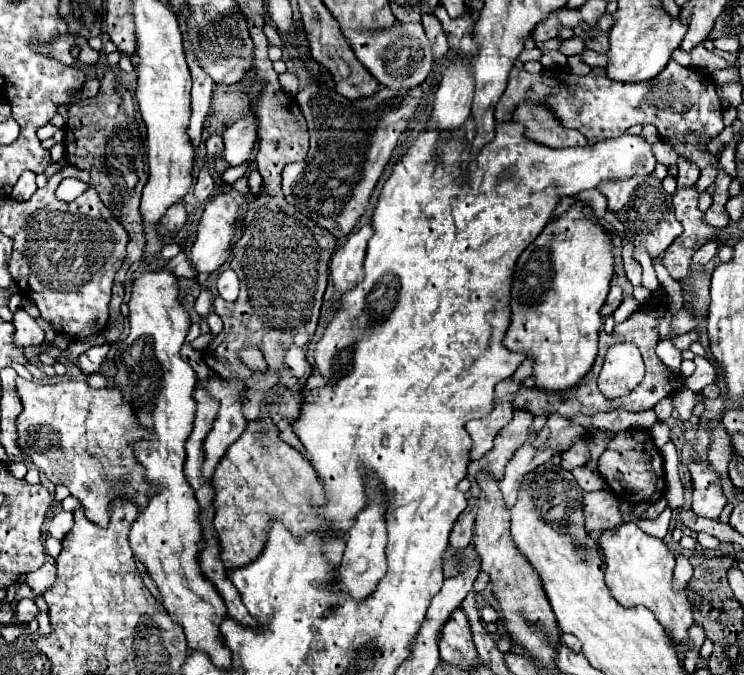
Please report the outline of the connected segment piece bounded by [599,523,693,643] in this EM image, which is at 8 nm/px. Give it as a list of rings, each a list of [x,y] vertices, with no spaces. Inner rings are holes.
[[[621,523],[619,527],[605,531],[599,537],[599,545],[605,555],[605,581],[611,589],[611,595],[623,607],[647,607],[651,613],[655,613],[657,621],[665,627],[665,631],[675,643],[685,643],[687,629],[693,623],[691,603],[685,591],[673,591],[675,553],[663,543],[663,539],[647,535],[635,523]]]

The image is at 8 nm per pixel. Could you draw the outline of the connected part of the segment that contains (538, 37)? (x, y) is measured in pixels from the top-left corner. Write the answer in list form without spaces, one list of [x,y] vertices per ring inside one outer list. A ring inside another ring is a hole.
[[[549,15],[547,21],[539,23],[537,29],[533,31],[533,39],[535,41],[549,41],[549,39],[557,39],[559,37],[559,31],[561,31],[561,23],[555,15]]]

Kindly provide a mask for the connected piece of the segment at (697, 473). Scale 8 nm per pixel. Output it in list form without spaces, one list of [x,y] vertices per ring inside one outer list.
[[[695,459],[689,463],[689,475],[691,475],[691,487],[693,487],[691,509],[701,517],[717,519],[723,507],[727,505],[719,473],[711,467],[709,461]]]

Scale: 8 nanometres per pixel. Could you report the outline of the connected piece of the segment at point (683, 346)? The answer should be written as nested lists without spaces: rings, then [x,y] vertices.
[[[691,331],[691,333],[685,333],[685,335],[679,335],[679,337],[673,339],[673,343],[675,343],[675,347],[677,347],[679,351],[687,351],[687,349],[691,347],[693,341],[699,341],[699,333],[697,333],[697,331]]]

